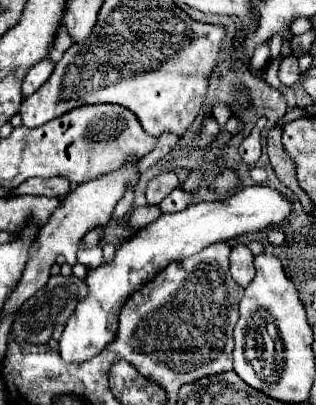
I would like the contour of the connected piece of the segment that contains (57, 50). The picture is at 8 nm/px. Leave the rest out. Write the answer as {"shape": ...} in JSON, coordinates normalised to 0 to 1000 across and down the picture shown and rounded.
{"shape":[[[193,59],[193,79],[180,79],[180,84],[174,84],[174,109],[161,114],[161,128],[149,133],[149,143],[155,143],[161,153],[193,148],[199,128],[206,128],[206,123],[212,123],[225,109],[231,109],[225,84],[218,84],[218,79],[212,79],[212,69]]]}

